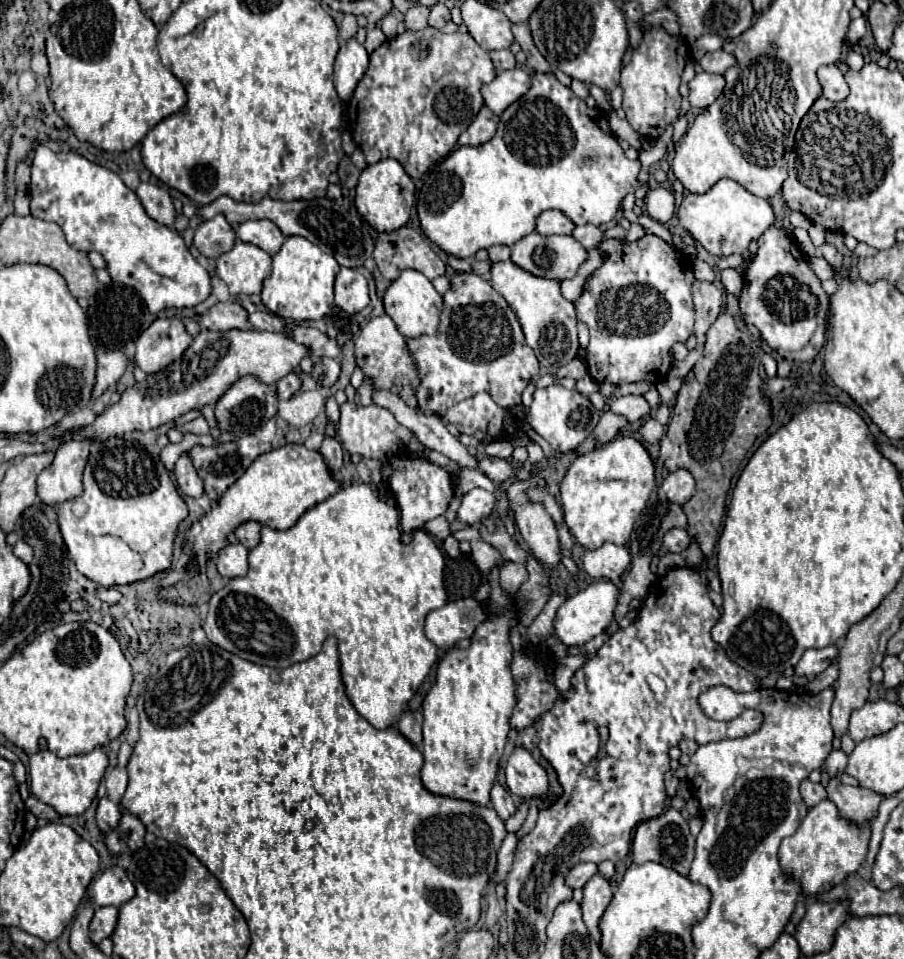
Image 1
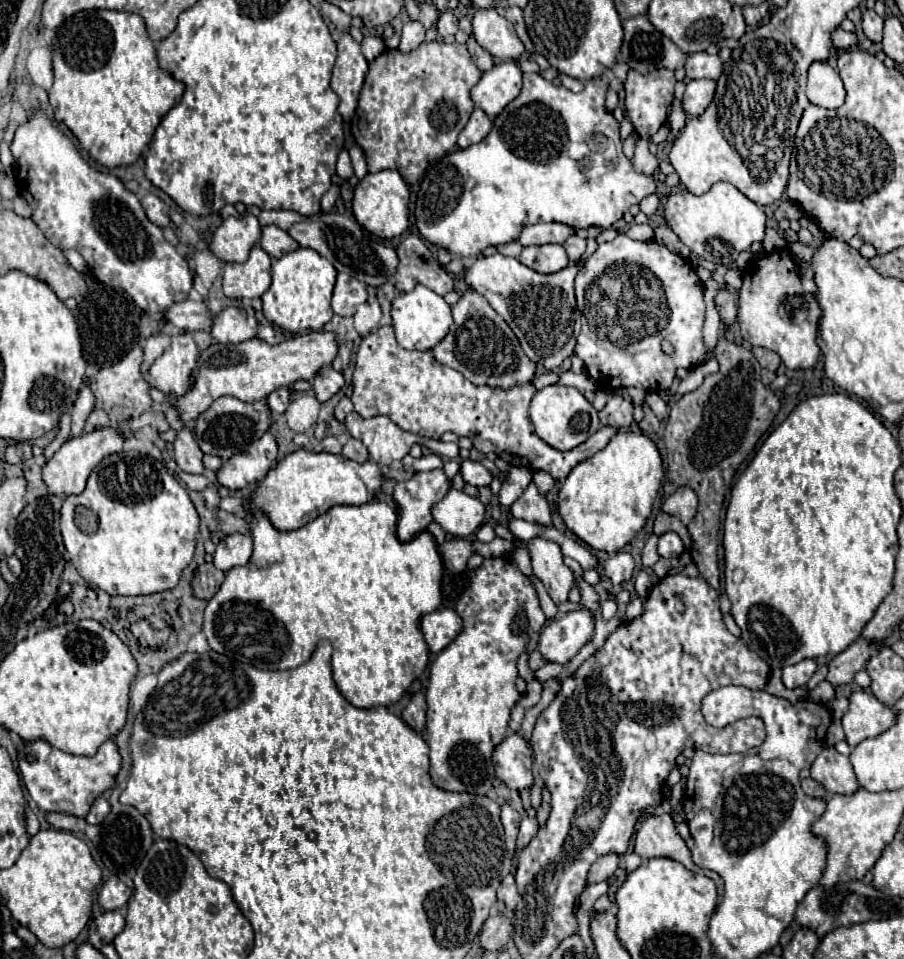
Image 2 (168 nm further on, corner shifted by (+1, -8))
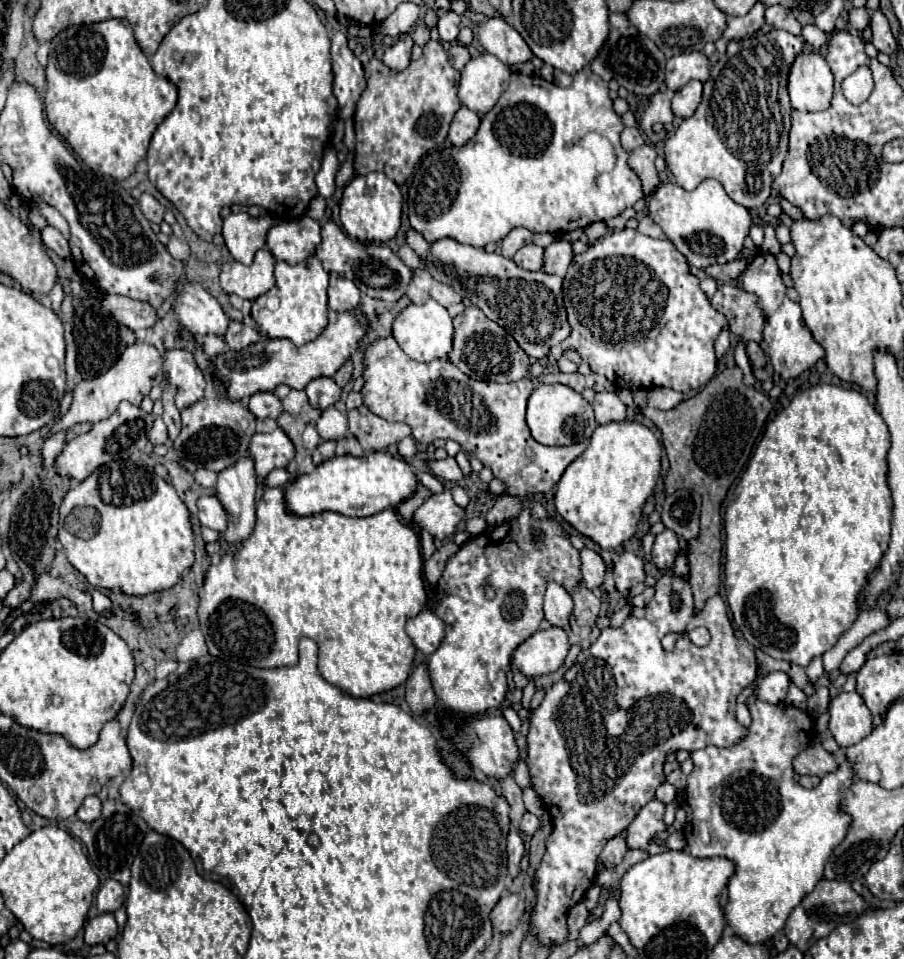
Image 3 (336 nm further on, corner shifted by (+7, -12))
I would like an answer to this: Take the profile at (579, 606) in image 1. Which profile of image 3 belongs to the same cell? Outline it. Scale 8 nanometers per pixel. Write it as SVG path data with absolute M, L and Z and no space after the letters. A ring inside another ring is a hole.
M563 628L539 630L513 652L513 666L529 678L551 674L563 666L569 648L569 636Z

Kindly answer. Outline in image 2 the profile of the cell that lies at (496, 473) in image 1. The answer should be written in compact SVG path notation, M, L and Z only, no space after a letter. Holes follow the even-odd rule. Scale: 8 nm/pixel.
M461 460L459 472L467 484L473 484L477 488L491 484L491 472L475 460Z

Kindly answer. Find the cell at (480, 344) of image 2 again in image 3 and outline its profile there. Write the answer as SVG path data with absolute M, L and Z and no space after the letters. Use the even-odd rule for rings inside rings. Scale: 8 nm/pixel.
M467 306L463 314L453 318L455 336L453 350L449 352L449 362L455 364L463 374L469 374L473 380L489 382L517 382L529 374L531 360L519 348L511 334L507 334L499 324L491 322L479 308Z

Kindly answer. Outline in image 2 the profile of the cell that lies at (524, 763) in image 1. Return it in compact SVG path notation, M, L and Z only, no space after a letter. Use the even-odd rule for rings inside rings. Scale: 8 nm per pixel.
M517 732L507 734L507 738L493 748L491 762L497 778L501 778L509 788L523 790L533 784L531 748Z

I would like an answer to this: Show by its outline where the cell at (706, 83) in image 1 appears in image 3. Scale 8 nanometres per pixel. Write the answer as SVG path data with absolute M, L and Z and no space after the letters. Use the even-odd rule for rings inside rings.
M691 80L681 90L677 90L673 96L673 114L677 118L693 116L695 108L699 106L701 92L703 92L703 84L699 80Z

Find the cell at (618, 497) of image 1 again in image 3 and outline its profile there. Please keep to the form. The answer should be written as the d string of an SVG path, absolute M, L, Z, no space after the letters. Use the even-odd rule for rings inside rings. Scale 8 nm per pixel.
M627 420L597 426L587 450L563 472L555 490L555 508L579 534L611 552L635 536L641 508L655 490L659 474L661 444L647 426Z

